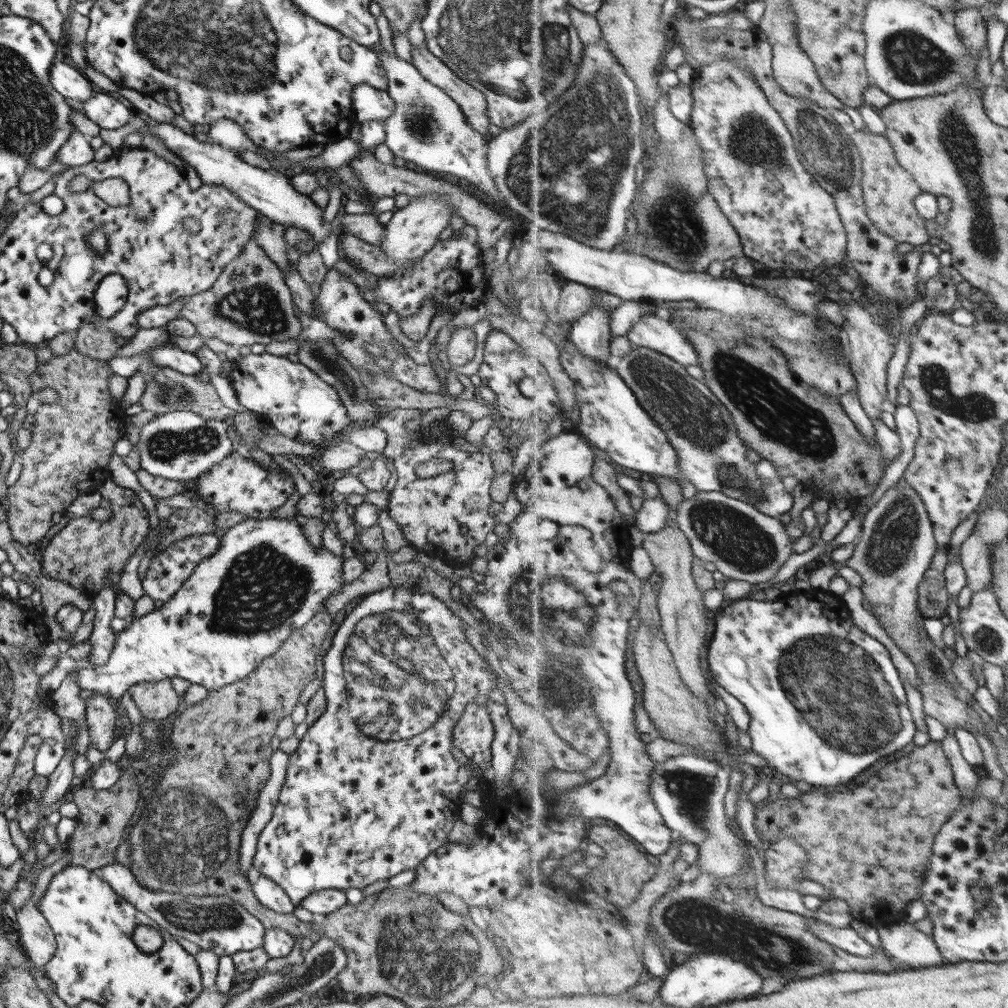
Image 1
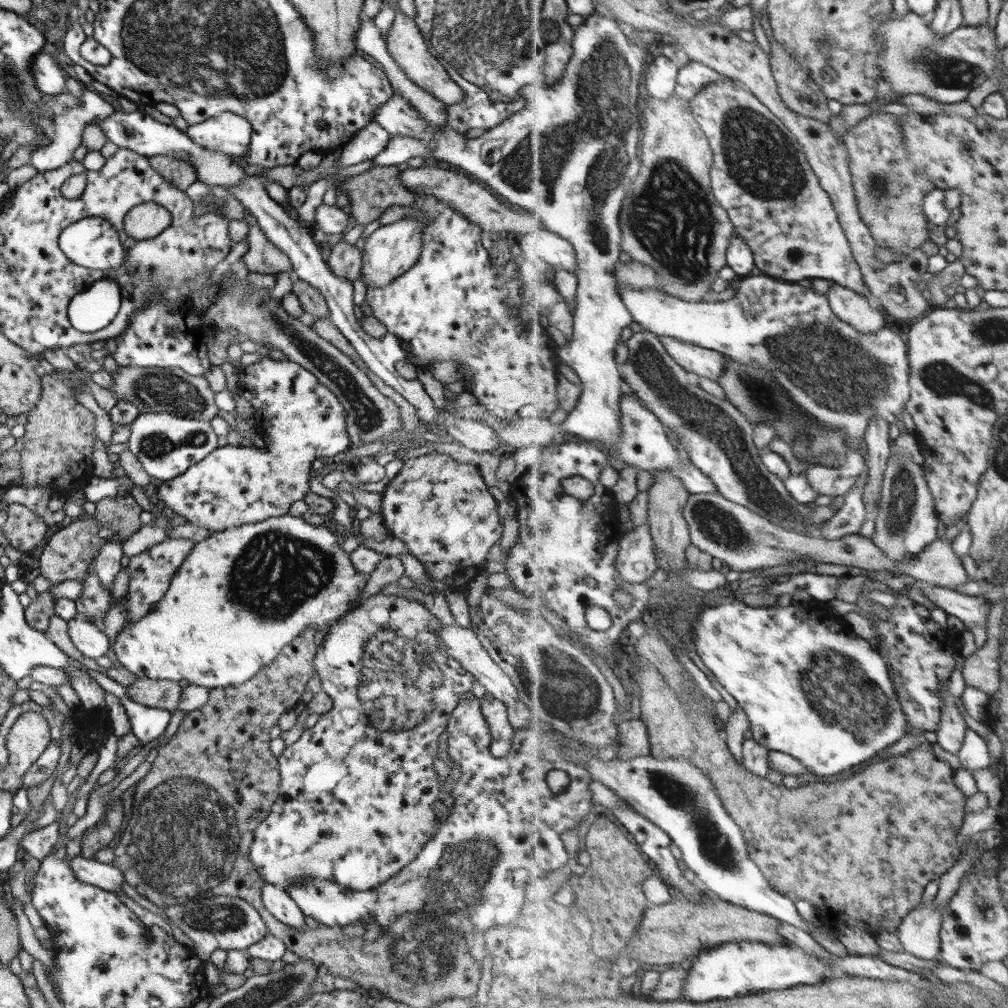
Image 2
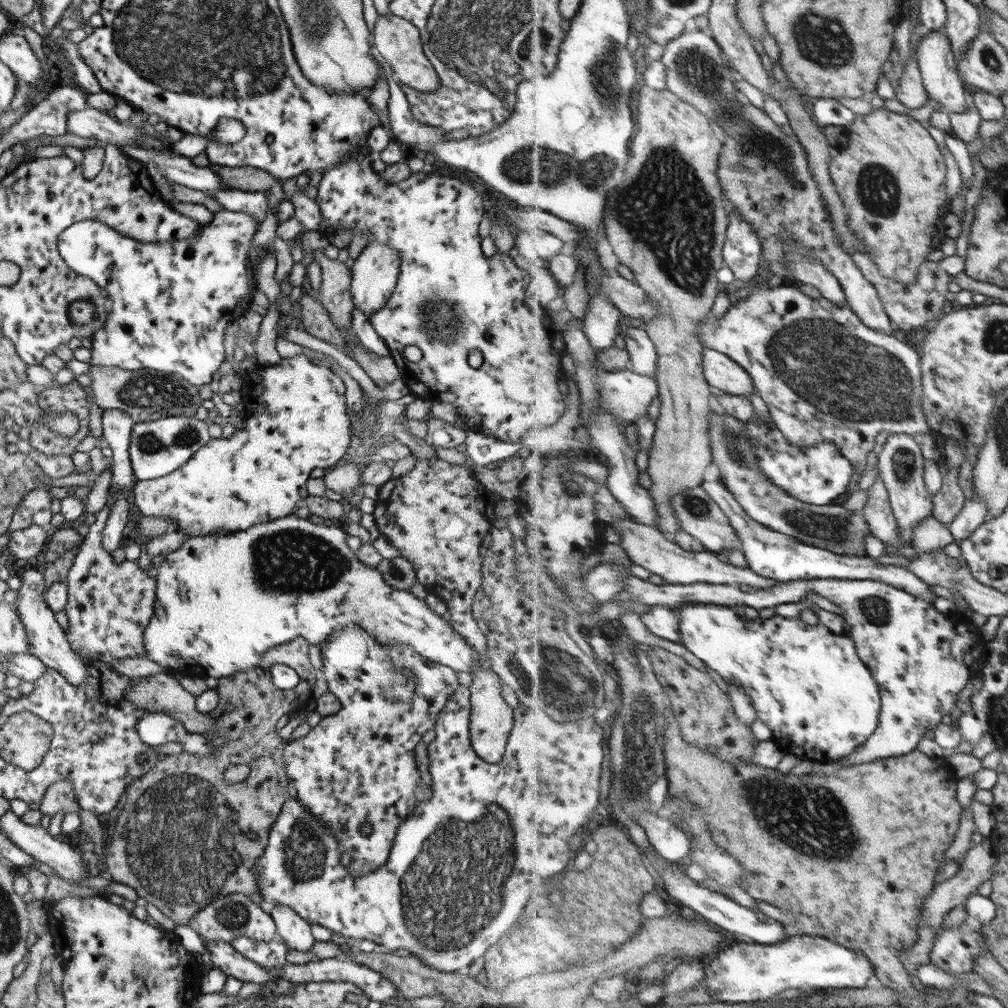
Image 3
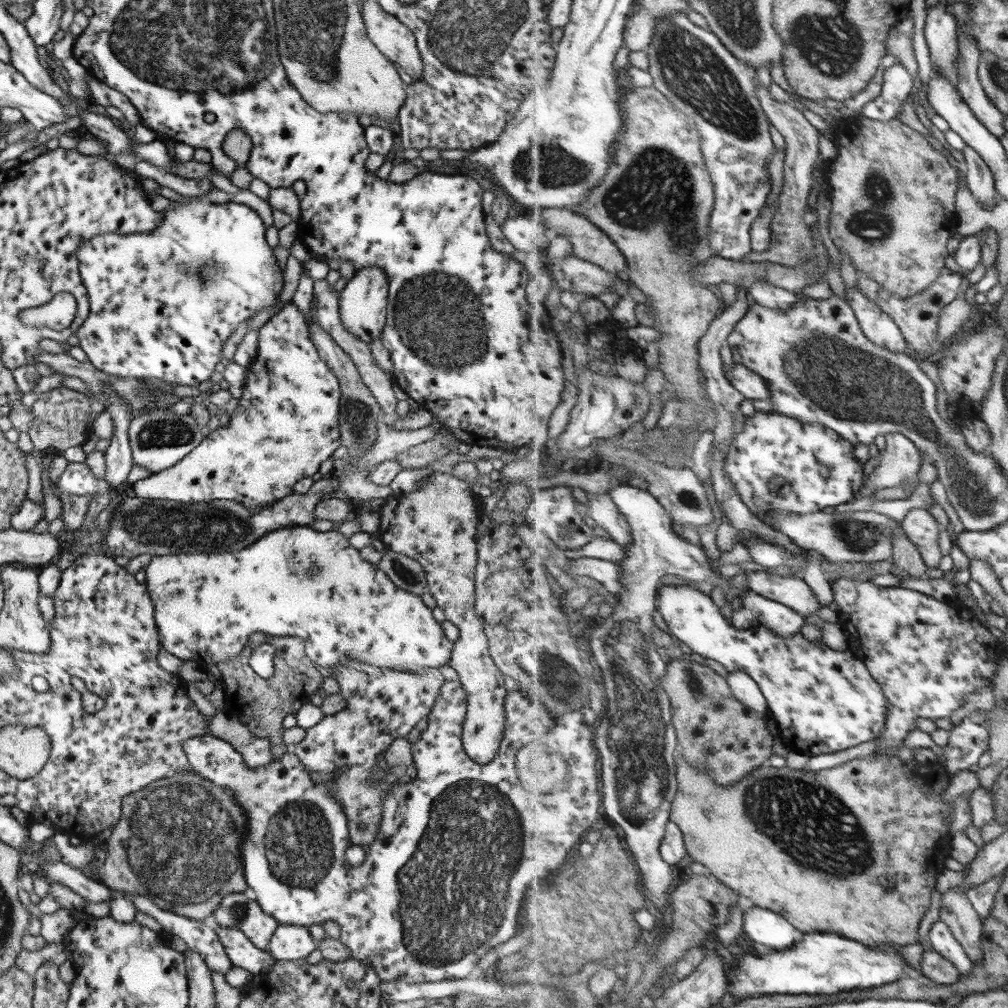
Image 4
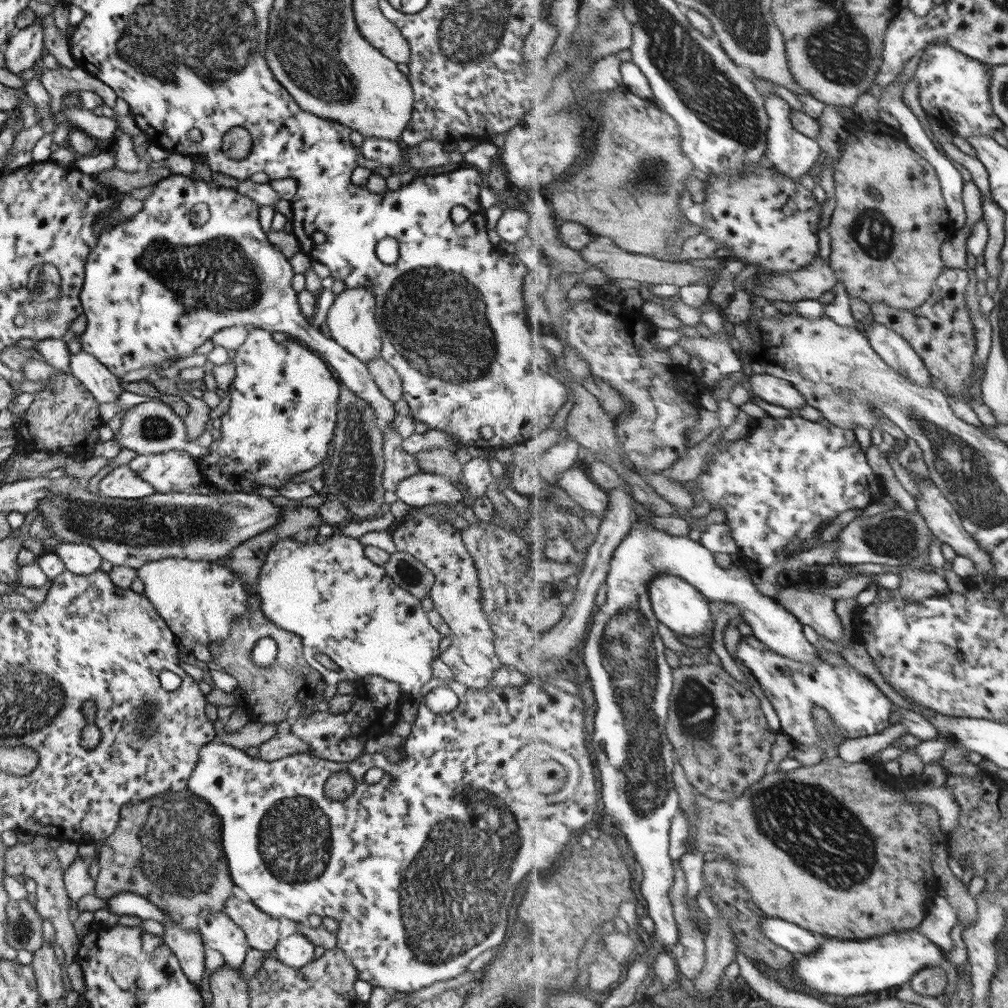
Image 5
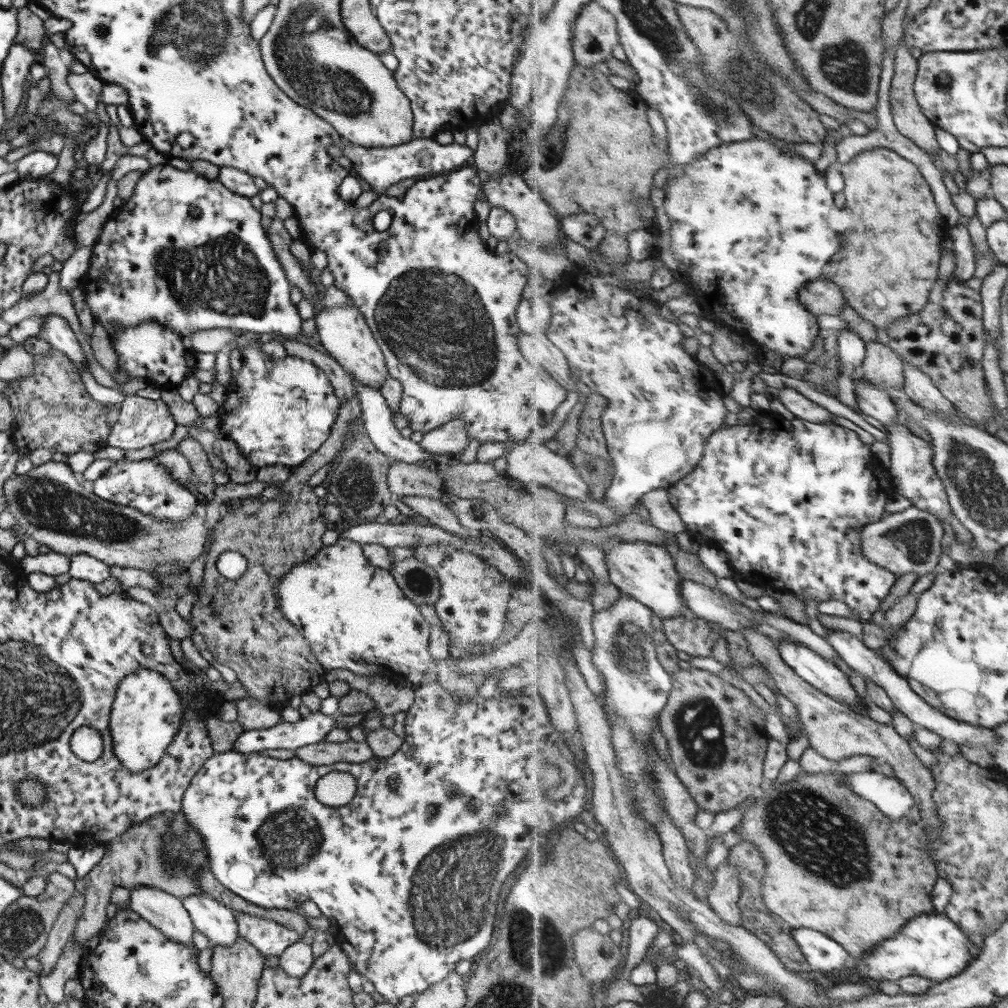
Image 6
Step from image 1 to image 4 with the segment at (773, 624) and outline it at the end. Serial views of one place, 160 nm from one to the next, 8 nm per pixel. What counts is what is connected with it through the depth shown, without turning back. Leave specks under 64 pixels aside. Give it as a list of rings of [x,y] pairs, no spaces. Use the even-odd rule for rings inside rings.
[[[663,585],[658,589],[658,596],[658,611],[674,639],[704,658],[720,662],[729,673],[743,671],[757,681],[766,696],[769,712],[775,717],[779,736],[790,750],[809,757],[831,754],[875,741],[882,736],[890,714],[890,700],[885,696],[881,684],[871,676],[863,660],[853,652],[848,649],[832,650],[821,640],[809,641],[799,632],[793,636],[779,636],[763,625],[757,625],[751,630],[739,629],[725,620],[706,589],[696,585]]]

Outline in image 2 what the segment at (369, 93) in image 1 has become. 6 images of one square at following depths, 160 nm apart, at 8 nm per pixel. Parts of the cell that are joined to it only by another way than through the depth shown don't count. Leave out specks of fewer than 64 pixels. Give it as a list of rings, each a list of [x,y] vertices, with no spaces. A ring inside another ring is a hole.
[[[596,12],[586,17],[585,22],[575,29],[572,42],[574,53],[562,79],[547,88],[541,84],[523,85],[518,94],[522,96],[525,106],[479,137],[467,139],[453,129],[433,128],[397,94],[375,108],[372,117],[390,136],[408,136],[424,142],[430,148],[432,156],[438,158],[445,167],[453,165],[461,168],[468,174],[473,174],[477,180],[489,184],[491,190],[495,190],[501,198],[507,198],[511,204],[533,208],[534,219],[541,215],[547,229],[574,244],[579,280],[577,306],[573,312],[573,334],[570,335],[569,346],[559,349],[559,357],[563,364],[576,372],[584,388],[577,406],[560,421],[563,430],[581,440],[600,445],[609,454],[607,446],[619,445],[623,435],[622,396],[626,385],[616,359],[616,350],[622,342],[623,328],[634,322],[619,292],[618,278],[614,274],[622,251],[622,232],[619,228],[621,204],[625,192],[630,189],[631,180],[638,176],[639,168],[642,168],[642,160],[639,160],[639,144],[642,142],[639,142],[641,122],[637,110],[637,90],[639,80],[644,76],[641,72],[645,66],[645,49],[631,42],[615,16],[603,16]]]

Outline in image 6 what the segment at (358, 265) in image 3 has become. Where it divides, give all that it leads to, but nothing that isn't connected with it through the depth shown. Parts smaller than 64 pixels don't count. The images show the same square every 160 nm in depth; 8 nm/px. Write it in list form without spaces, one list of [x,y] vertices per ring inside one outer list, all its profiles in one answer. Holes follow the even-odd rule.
[[[348,301],[337,308],[323,308],[317,316],[314,316],[314,320],[320,340],[318,348],[333,358],[343,371],[354,376],[358,382],[379,389],[388,372],[385,370],[383,354],[377,347],[365,320],[357,311],[357,306]]]

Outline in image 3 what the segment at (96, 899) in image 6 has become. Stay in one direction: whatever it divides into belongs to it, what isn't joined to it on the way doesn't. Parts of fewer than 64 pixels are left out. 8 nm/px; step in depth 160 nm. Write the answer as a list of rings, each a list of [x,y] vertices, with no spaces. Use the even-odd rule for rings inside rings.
[[[295,638],[295,644],[291,640],[263,652],[257,664],[263,674],[257,674],[257,678],[245,671],[218,678],[215,688],[217,705],[207,712],[216,722],[210,732],[201,734],[210,740],[214,748],[212,754],[205,757],[184,752],[161,756],[149,773],[127,786],[115,805],[112,825],[106,835],[107,875],[115,882],[133,888],[137,897],[145,899],[148,906],[155,906],[175,924],[186,924],[195,912],[231,893],[243,894],[263,911],[270,910],[269,904],[258,893],[254,862],[262,855],[271,824],[281,806],[289,799],[289,781],[282,770],[282,754],[291,739],[282,740],[278,737],[275,724],[283,714],[303,711],[313,703],[311,689],[318,673],[309,664],[307,652],[299,644],[302,640]],[[274,664],[293,668],[299,678],[297,685],[289,690],[281,690],[271,684],[264,672],[269,671],[269,667]],[[237,764],[247,765],[250,768],[249,775],[242,782],[227,784],[223,781],[223,772]]]

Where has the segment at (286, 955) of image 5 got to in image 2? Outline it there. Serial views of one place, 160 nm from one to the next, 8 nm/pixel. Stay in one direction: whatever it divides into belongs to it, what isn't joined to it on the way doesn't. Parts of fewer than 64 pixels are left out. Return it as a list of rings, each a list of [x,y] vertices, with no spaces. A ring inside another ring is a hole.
[[[265,884],[261,889],[259,898],[261,898],[263,908],[275,920],[291,928],[296,928],[296,930],[306,928],[303,922],[304,915],[299,911],[295,903],[293,903],[293,900],[289,898],[289,894],[286,893],[285,889]]]

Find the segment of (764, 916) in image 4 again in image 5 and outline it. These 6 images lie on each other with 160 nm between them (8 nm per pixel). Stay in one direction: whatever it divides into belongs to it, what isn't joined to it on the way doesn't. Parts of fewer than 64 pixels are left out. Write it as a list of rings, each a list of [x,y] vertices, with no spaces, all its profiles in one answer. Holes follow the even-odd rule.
[[[767,916],[762,924],[762,929],[774,943],[779,943],[789,952],[796,954],[811,954],[819,950],[819,947],[823,946],[828,939],[826,936],[813,934],[801,926],[776,917]]]

